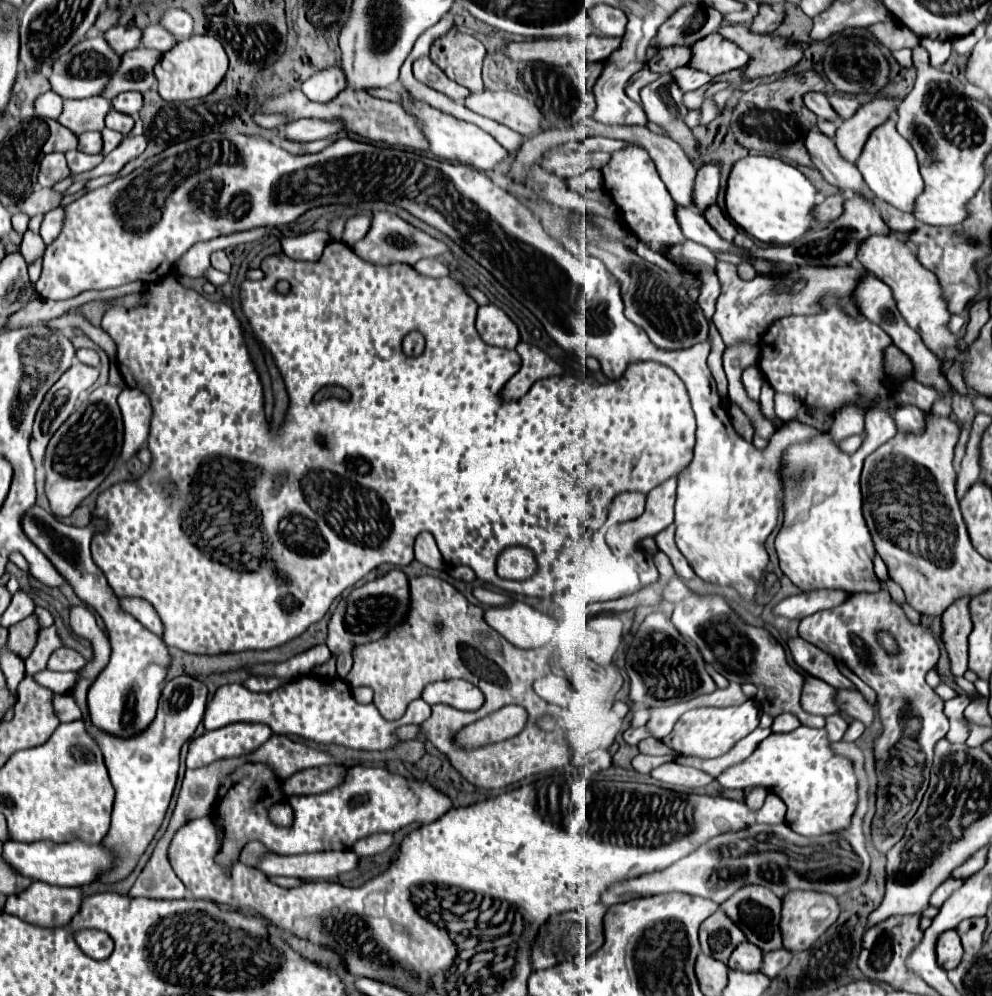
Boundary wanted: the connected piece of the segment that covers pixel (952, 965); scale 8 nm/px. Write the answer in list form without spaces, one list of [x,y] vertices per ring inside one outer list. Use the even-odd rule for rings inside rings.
[[[952,929],[952,931],[944,931],[938,941],[936,941],[936,961],[942,969],[950,971],[950,969],[956,969],[956,965],[962,961],[962,943],[960,943],[960,937],[958,933]]]

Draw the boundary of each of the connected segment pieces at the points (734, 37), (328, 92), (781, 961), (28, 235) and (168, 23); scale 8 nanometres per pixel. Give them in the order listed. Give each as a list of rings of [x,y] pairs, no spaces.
[[[722,25],[718,33],[750,53],[752,59],[748,63],[746,79],[782,73],[792,65],[796,65],[802,57],[802,51],[798,47],[786,49],[788,39],[772,35],[756,35],[750,33],[750,29],[744,25]]]
[[[338,65],[324,67],[302,83],[302,91],[308,95],[308,99],[318,103],[334,99],[342,89],[346,89],[346,77]]]
[[[778,949],[778,951],[772,951],[772,953],[764,953],[760,971],[762,971],[766,977],[774,979],[774,977],[790,963],[790,959],[792,959],[792,953],[786,951],[786,949]]]
[[[27,229],[20,245],[20,252],[27,264],[30,265],[32,261],[43,257],[45,249],[46,246],[40,235]]]
[[[166,9],[160,15],[160,25],[170,31],[176,39],[192,35],[192,17],[182,9]]]

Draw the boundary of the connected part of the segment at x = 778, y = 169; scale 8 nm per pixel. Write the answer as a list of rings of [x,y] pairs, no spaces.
[[[748,155],[736,161],[726,185],[726,211],[730,219],[748,235],[762,243],[786,245],[802,237],[812,223],[812,207],[816,205],[816,187],[792,165],[776,157]]]

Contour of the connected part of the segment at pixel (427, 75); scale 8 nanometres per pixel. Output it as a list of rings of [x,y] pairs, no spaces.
[[[420,57],[420,59],[416,59],[414,65],[412,65],[412,69],[414,69],[414,77],[416,77],[418,81],[422,81],[422,83],[426,83],[428,87],[432,87],[432,89],[448,95],[448,97],[454,99],[454,101],[464,101],[468,95],[472,95],[466,87],[460,87],[456,81],[448,79],[448,77],[440,71],[440,67],[430,61],[430,57]]]

